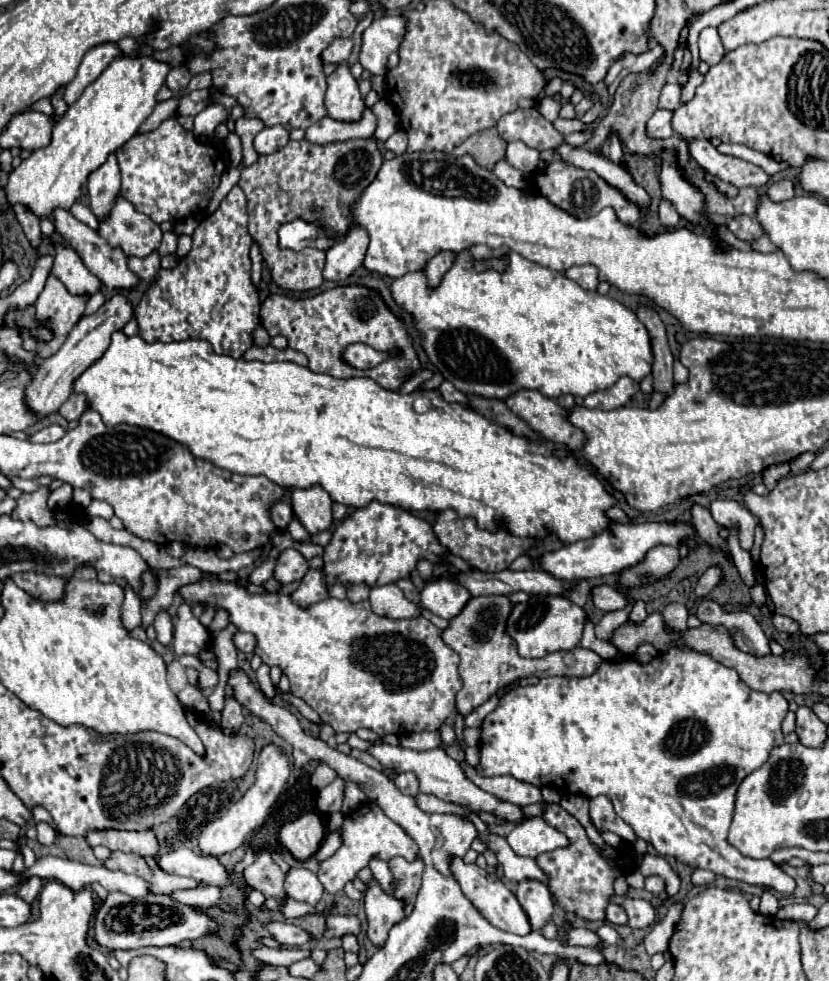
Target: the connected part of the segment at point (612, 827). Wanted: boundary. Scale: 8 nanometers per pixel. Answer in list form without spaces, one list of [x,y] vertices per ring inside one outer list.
[[[596,796],[596,798],[590,800],[590,820],[594,822],[594,826],[596,826],[598,832],[610,830],[610,832],[618,834],[628,844],[636,842],[634,830],[614,812],[614,806],[612,806],[610,798]]]

